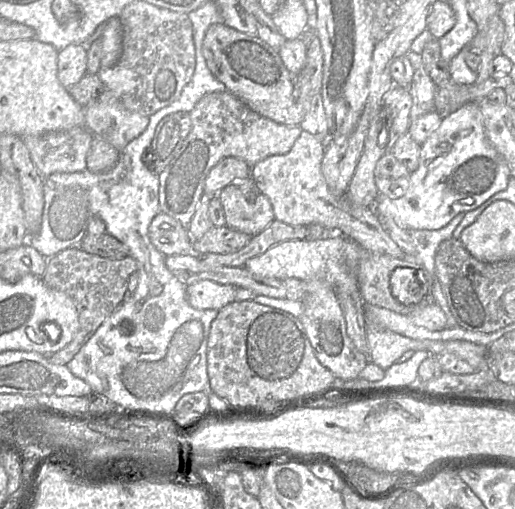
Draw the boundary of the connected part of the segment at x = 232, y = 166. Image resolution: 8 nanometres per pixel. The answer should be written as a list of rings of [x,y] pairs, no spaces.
[[[237,157],[220,160],[208,173],[204,182],[204,193],[212,196],[236,181],[250,177],[252,167]]]

